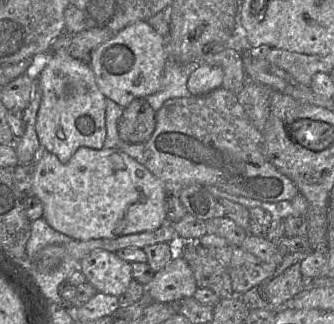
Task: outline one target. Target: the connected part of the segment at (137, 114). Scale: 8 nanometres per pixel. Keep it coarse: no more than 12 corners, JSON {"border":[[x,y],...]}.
{"border":[[139,97],[118,120],[121,141],[146,142],[157,112]]}

